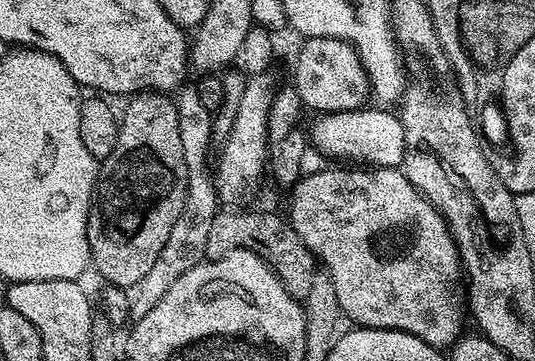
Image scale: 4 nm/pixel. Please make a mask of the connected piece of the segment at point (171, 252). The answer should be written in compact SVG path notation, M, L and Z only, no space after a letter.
M184 89L178 95L177 105L181 128L181 152L185 152L185 168L187 169L187 199L183 215L173 226L173 232L169 234L165 248L161 248L161 256L157 256L153 268L149 268L148 274L140 280L134 291L131 298L130 317L135 320L149 316L149 312L153 312L161 296L165 296L165 292L173 288L175 281L185 276L189 268L199 265L207 258L205 240L209 240L209 228L213 228L213 220L221 210L221 201L216 194L216 181L212 176L213 170L211 166L207 167L207 157L211 154L211 146L213 147L211 136L213 114L210 109L207 111L207 106L199 99L197 91L186 90Z

